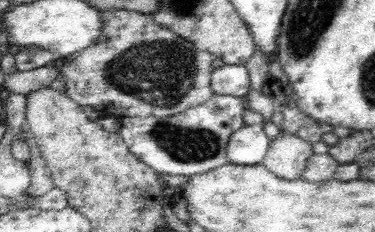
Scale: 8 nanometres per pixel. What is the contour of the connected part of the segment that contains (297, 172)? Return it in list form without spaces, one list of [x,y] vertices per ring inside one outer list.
[[[284,132],[271,141],[267,154],[262,161],[266,169],[281,178],[302,178],[306,163],[312,155],[312,144]]]

